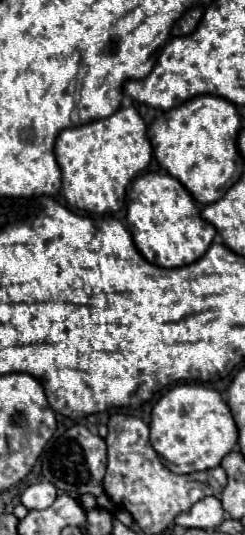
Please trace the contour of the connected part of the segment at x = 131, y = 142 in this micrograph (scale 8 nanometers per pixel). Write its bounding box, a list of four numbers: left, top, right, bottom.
[55,106,151,215]

